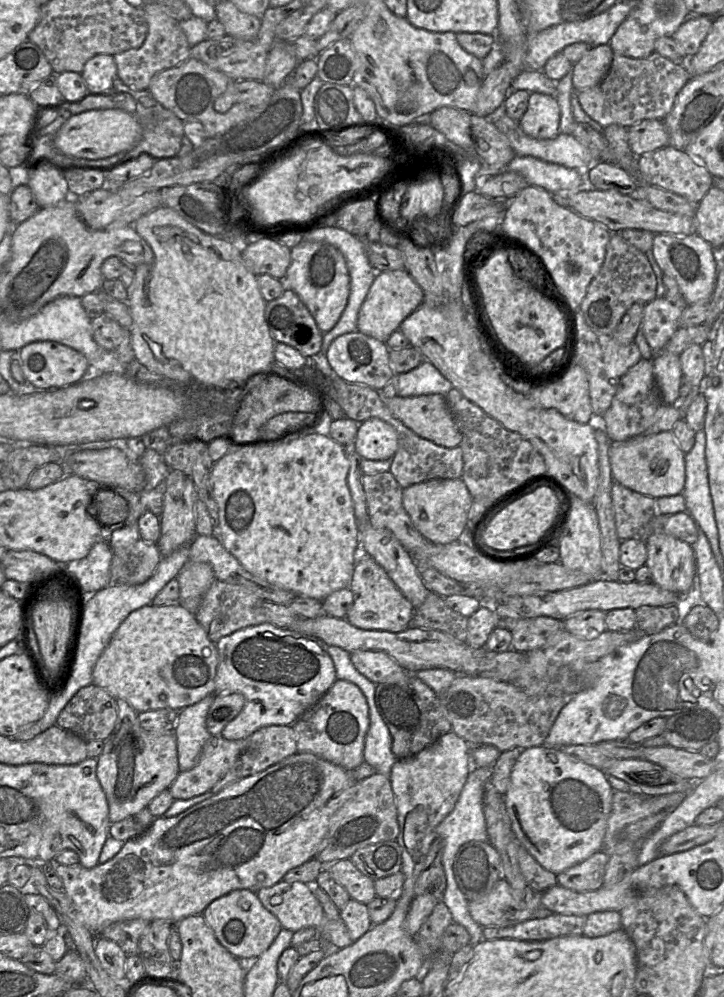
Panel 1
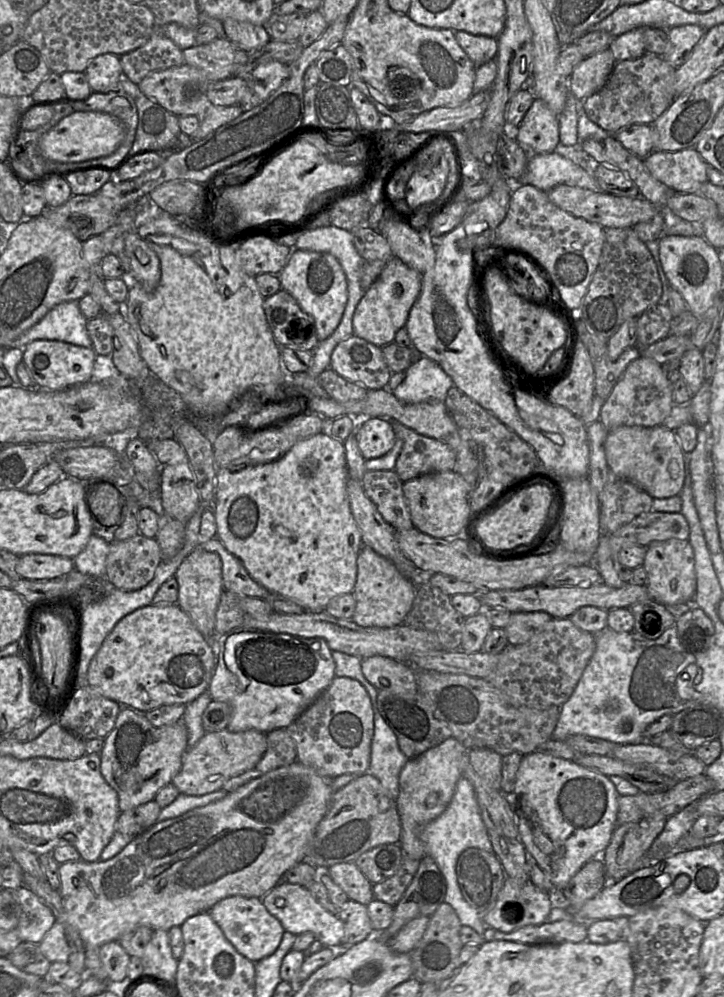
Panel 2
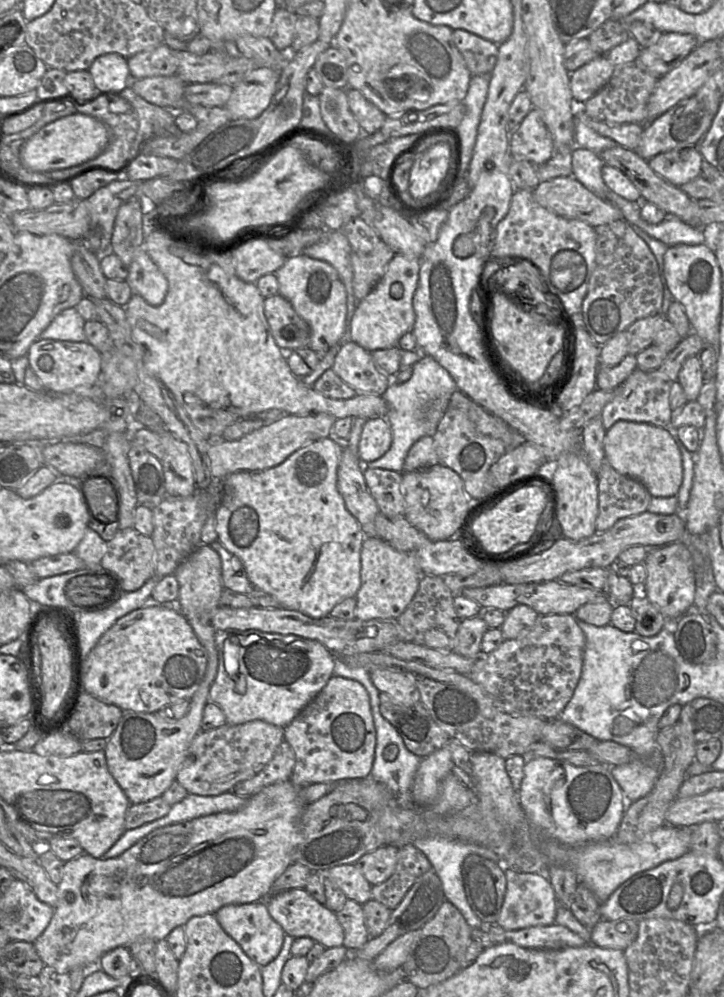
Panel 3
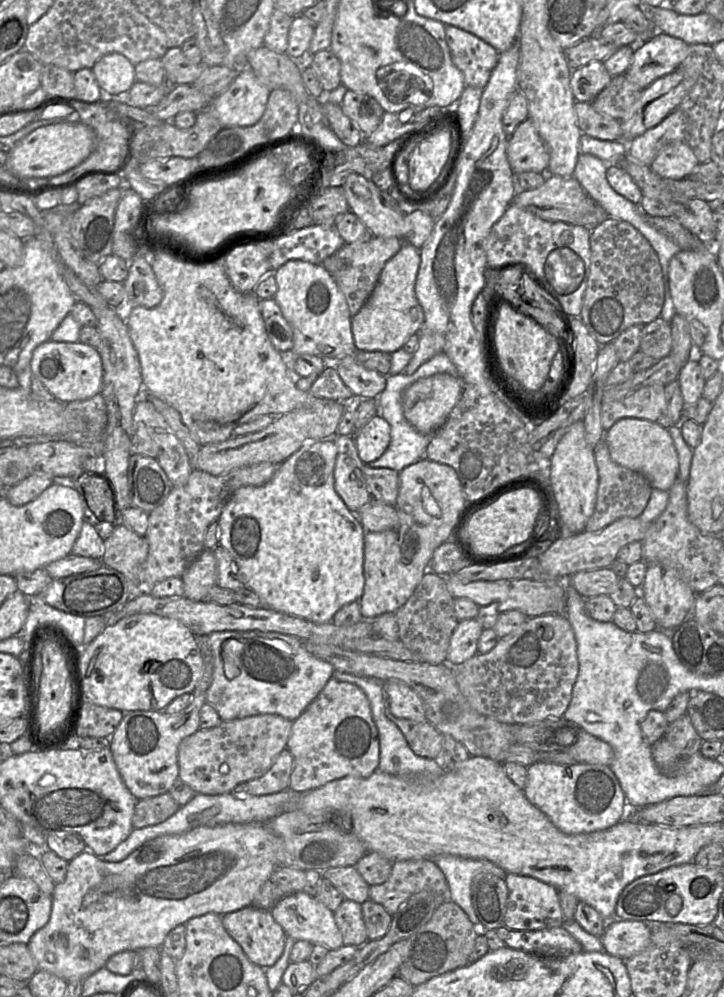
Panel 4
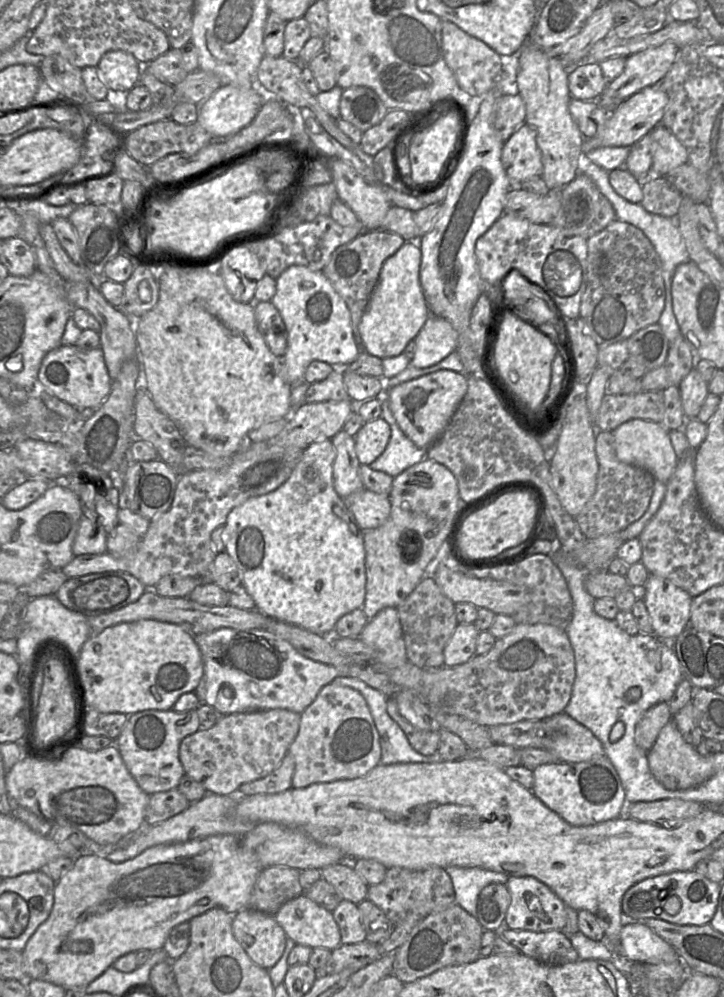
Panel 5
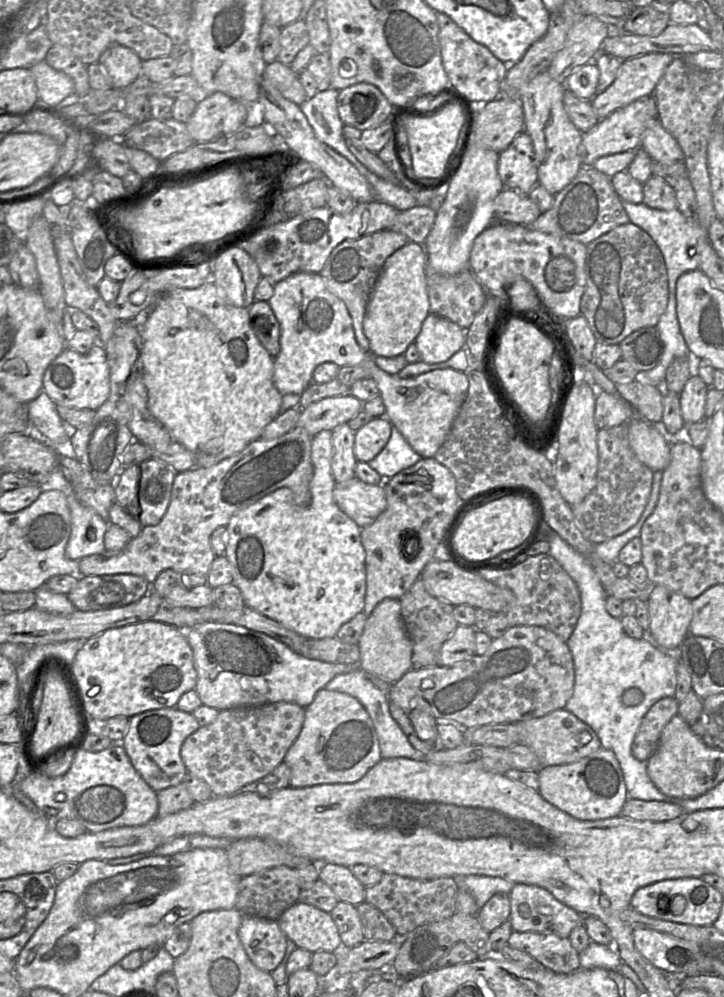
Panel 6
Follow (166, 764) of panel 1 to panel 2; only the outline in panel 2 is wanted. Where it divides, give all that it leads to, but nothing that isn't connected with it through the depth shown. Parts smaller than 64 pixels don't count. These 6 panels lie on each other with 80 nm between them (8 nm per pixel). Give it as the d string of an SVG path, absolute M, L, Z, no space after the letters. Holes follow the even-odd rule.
M121 706L115 726L104 739L104 747L100 752L101 773L107 783L117 792L121 812L153 800L158 791L171 783L179 772L182 759L188 749L187 728L181 719L172 725L156 727L149 722L145 713L135 711L131 707Z

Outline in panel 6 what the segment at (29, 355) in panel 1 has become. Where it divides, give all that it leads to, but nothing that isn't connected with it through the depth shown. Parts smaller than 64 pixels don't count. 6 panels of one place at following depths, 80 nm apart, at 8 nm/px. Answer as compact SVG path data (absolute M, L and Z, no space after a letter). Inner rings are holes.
M96 343L86 354L64 349L45 371L43 391L56 405L96 411L110 395L110 369L104 347Z

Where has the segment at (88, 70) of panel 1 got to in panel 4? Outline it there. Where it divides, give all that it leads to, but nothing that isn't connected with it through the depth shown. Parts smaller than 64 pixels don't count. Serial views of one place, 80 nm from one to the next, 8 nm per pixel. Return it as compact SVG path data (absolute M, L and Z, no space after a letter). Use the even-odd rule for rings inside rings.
M117 52L99 58L92 72L105 95L125 96L136 81L135 65Z

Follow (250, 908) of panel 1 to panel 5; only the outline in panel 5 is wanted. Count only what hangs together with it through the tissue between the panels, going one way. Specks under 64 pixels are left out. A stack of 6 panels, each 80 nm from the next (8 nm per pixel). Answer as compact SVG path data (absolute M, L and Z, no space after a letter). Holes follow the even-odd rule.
M243 909L233 916L232 932L249 958L269 970L281 958L286 946L286 934L274 916Z

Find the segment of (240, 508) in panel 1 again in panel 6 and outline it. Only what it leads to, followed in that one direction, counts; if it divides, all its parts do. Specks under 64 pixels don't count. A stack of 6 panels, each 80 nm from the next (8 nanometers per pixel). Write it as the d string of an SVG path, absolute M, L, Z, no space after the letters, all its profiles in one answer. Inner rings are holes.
M322 430L317 433L311 442L311 461L313 464L313 477L310 482L312 495L311 503L307 507L301 507L294 503L294 493L288 487L281 487L255 503L235 513L226 526L227 546L225 556L233 567L233 584L236 585L244 598L248 607L276 620L286 628L308 639L322 639L335 637L339 628L351 620L359 612L363 612L366 593L366 569L365 569L365 550L361 542L361 528L336 504L333 498L335 480L332 475L331 462L333 455L332 431Z

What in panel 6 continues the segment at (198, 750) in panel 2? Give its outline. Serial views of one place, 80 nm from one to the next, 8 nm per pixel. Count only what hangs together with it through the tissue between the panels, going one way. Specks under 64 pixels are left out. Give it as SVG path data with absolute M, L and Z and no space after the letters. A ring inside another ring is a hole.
M285 701L220 710L212 723L200 726L185 739L181 759L188 774L206 782L213 796L233 795L284 762L288 749L301 732L304 716L304 707Z

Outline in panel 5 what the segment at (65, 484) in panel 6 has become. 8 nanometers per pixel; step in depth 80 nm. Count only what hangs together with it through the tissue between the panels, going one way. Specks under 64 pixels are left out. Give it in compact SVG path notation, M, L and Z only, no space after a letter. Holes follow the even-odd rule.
M82 514L79 528L72 544L74 556L83 554L103 554L106 552L108 533L97 522L92 522Z

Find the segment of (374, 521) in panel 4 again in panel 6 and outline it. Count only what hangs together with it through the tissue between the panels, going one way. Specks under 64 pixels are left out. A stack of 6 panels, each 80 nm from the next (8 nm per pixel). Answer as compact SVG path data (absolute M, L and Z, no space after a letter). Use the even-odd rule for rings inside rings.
M356 477L336 483L333 498L360 528L373 523L387 506L383 484L368 484Z

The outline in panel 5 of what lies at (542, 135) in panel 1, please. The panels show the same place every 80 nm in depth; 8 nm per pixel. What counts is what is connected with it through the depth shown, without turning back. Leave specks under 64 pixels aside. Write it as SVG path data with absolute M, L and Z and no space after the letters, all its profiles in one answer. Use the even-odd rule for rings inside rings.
M526 122L504 142L501 162L512 183L521 184L532 176L541 176L543 164L535 130Z

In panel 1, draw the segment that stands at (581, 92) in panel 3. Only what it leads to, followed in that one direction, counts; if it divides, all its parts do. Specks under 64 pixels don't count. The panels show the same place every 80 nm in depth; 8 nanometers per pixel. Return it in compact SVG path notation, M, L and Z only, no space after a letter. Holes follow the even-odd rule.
M609 44L591 48L572 66L572 84L576 92L598 85L609 72L614 53Z

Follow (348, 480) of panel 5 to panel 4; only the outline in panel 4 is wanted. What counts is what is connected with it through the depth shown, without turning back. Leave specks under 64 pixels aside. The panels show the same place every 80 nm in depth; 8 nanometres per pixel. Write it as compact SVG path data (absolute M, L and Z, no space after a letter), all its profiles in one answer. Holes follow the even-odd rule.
M335 434L337 457L334 467L334 489L353 513L371 500L360 460L352 436Z

